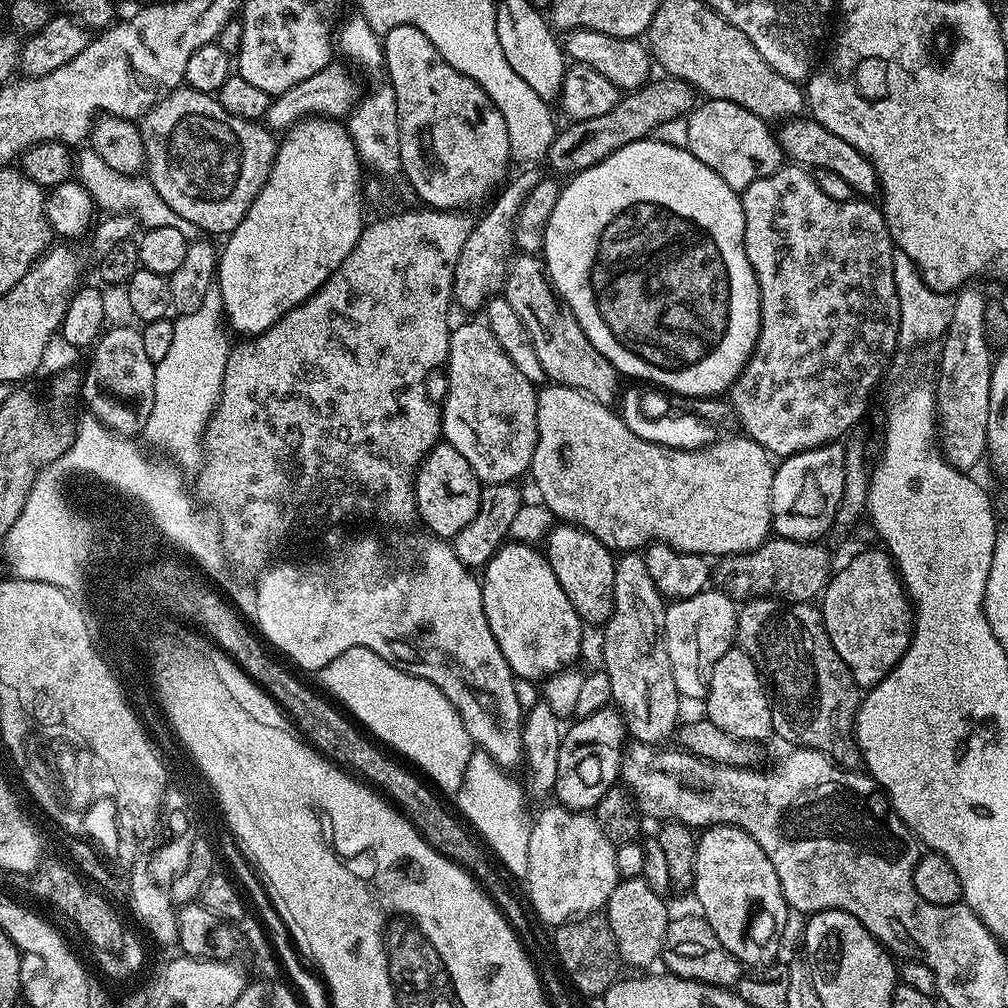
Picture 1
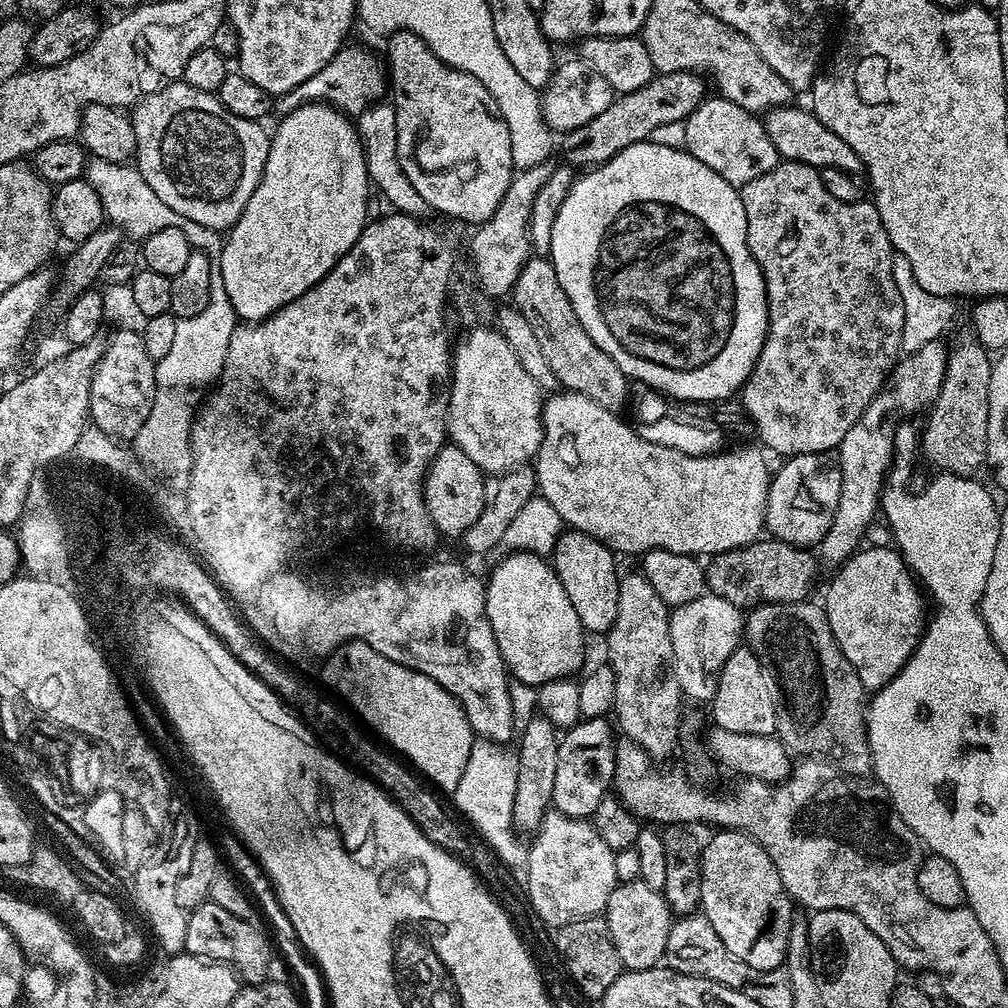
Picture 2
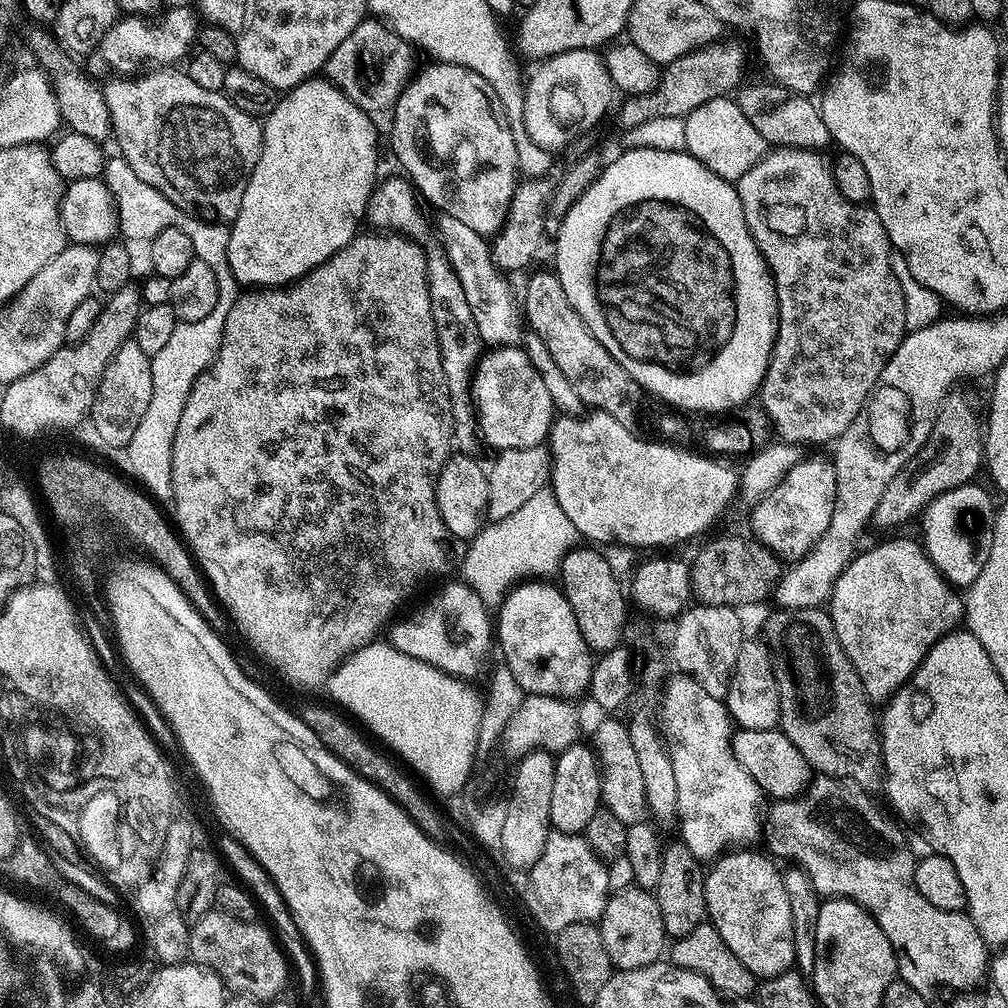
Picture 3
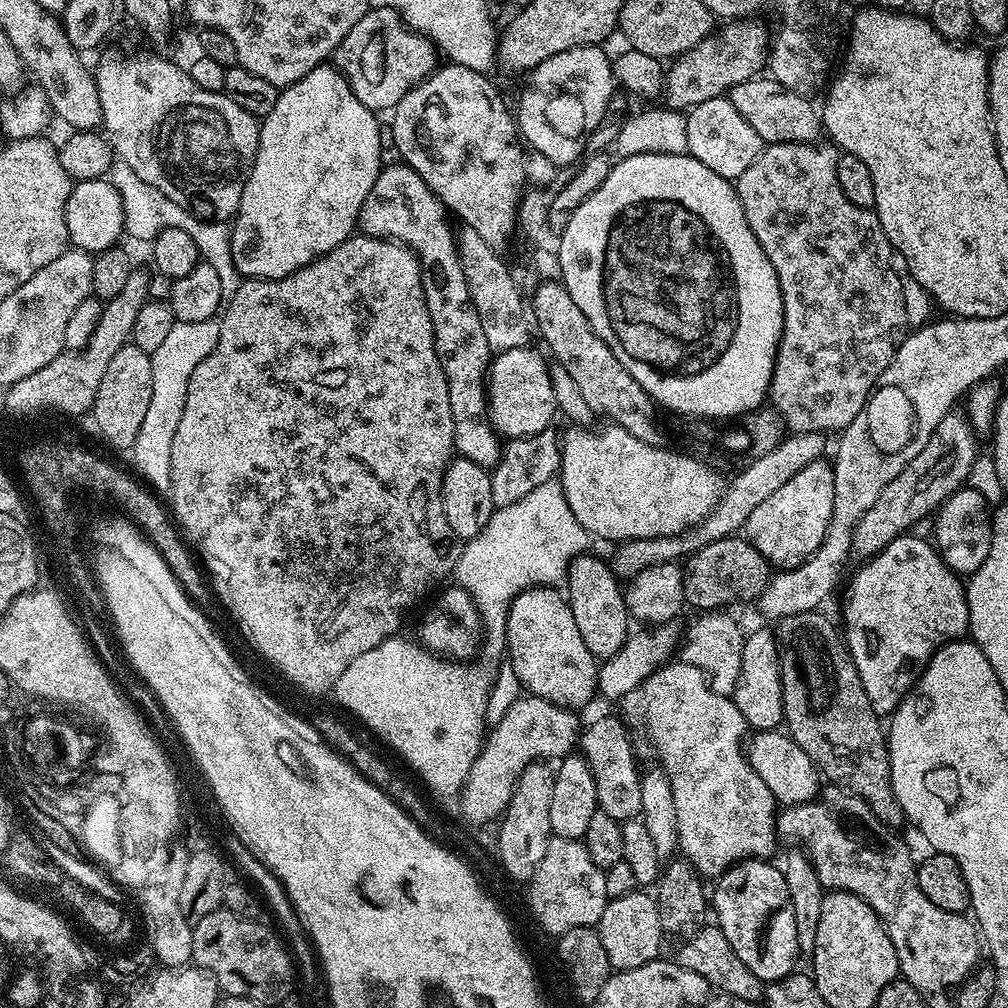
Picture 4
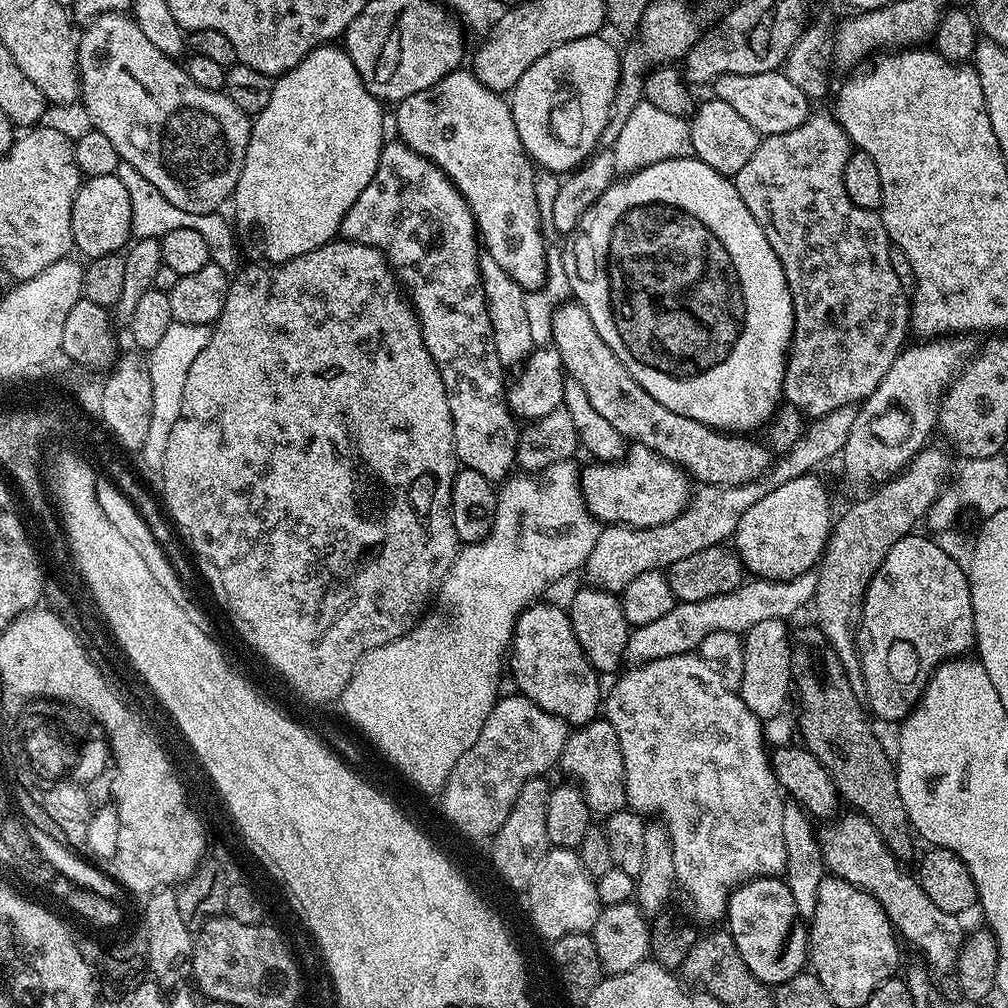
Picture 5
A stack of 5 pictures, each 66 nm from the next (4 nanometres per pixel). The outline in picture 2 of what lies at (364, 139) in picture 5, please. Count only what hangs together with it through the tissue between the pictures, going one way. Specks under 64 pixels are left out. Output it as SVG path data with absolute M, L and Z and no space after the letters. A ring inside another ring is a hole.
M323 102L303 104L302 107L287 113L281 120L284 121L277 126L276 132L274 128L270 136L272 145L268 151L262 178L258 182L254 194L250 194L250 202L246 202L246 210L242 210L236 225L227 229L224 249L218 258L218 263L222 266L222 282L226 282L226 294L230 294L230 306L234 306L237 317L244 322L259 322L268 316L273 316L279 308L285 308L287 304L294 302L302 294L306 294L306 290L313 288L322 278L326 278L332 267L354 246L354 242L362 234L364 225L370 219L370 213L368 213L368 188L370 189L368 163L364 157L364 143L360 140L355 123L345 113Z

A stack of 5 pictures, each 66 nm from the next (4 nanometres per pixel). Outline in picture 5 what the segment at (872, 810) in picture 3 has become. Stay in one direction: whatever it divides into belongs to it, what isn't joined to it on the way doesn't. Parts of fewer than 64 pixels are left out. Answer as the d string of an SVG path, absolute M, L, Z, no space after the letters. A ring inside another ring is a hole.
M848 810L845 816L839 816L828 822L833 824L820 828L818 832L825 869L831 875L866 890L866 894L875 898L882 910L886 910L899 939L905 945L908 943L917 948L925 960L923 963L933 973L951 973L956 967L956 959L960 957L960 947L966 935L966 928L960 925L961 917L940 912L938 906L926 898L926 890L922 890L919 879L913 873L911 876L900 869L903 868L901 861L888 849L886 842L882 842L882 834L878 834L868 819L855 810Z

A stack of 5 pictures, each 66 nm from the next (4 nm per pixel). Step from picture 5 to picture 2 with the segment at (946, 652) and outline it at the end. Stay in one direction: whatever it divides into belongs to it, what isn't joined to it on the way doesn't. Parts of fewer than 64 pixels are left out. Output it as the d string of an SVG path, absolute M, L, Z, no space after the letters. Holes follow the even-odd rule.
M892 546L861 547L848 561L839 565L837 572L840 573L828 584L828 593L822 599L822 607L846 662L854 666L864 689L875 694L899 674L902 666L906 666L906 662L914 654L920 637L924 634L926 596L912 571L908 569L904 557Z

